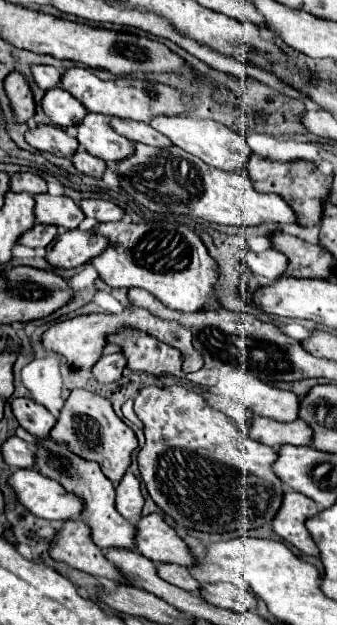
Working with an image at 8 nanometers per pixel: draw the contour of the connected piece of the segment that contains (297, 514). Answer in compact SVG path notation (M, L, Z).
M286 490L282 498L282 506L272 520L272 528L280 538L294 544L300 552L318 556L318 548L304 526L304 522L318 512L320 506L314 504L308 496L294 490Z

